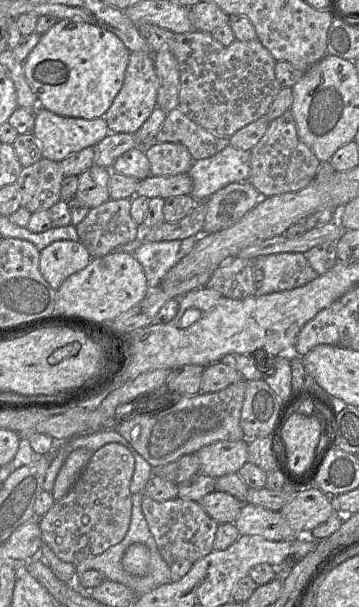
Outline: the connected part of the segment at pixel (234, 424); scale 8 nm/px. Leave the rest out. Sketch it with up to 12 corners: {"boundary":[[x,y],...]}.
{"boundary":[[247,381],[116,425],[151,465],[245,439]]}

